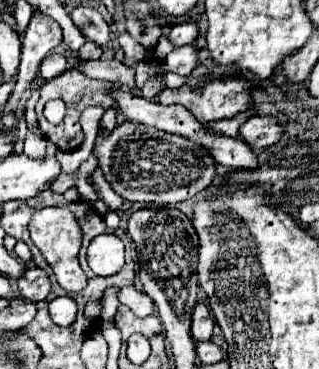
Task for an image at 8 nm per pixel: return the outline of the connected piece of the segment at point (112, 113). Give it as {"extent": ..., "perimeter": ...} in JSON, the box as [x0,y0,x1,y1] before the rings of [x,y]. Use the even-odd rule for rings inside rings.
{"extent":[99,108,118,132],"perimeter":[[[118,108],[108,109],[100,121],[99,127],[105,132],[111,132],[117,125]]]}

